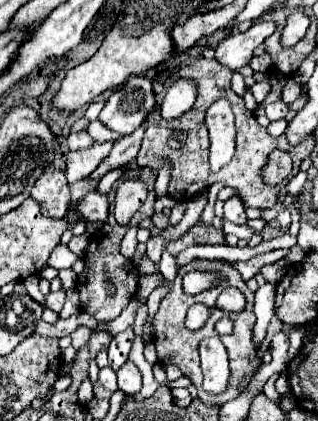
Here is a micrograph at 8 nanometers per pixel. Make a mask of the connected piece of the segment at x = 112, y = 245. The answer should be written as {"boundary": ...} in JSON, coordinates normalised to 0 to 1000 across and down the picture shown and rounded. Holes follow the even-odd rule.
{"boundary":[[[381,428],[368,430],[340,456],[346,487],[340,530],[302,558],[289,558],[283,582],[277,582],[277,601],[270,601],[270,615],[264,615],[270,620],[270,639],[245,658],[245,677],[239,677],[239,691],[252,701],[258,739],[283,743],[308,762],[365,758],[384,743],[384,734],[409,720],[409,710],[428,701],[428,691],[434,691],[434,644],[421,644],[415,639],[415,620],[377,606],[377,596],[371,596],[377,572],[384,572],[390,553],[396,553],[396,539],[371,534],[355,511],[365,451]],[[333,658],[346,658],[358,667],[358,677],[365,677],[365,701],[358,705],[340,701]]]}

